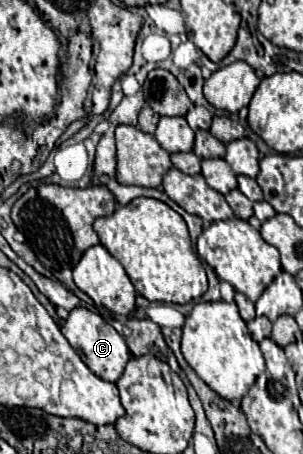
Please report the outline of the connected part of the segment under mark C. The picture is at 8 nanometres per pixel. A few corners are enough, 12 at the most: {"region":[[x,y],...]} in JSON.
{"region":[[74,308],[62,334],[96,376],[118,382],[130,360],[100,314]]}

